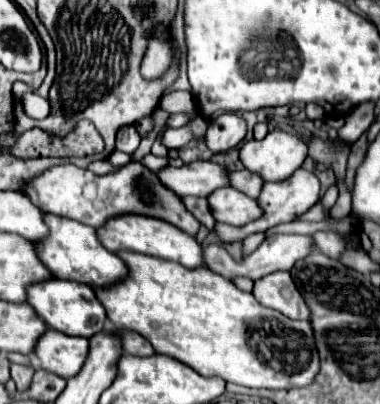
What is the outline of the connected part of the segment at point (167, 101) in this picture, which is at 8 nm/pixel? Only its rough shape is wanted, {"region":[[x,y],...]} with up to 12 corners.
{"region":[[166,92],[158,108],[170,114],[190,112],[192,92]]}

